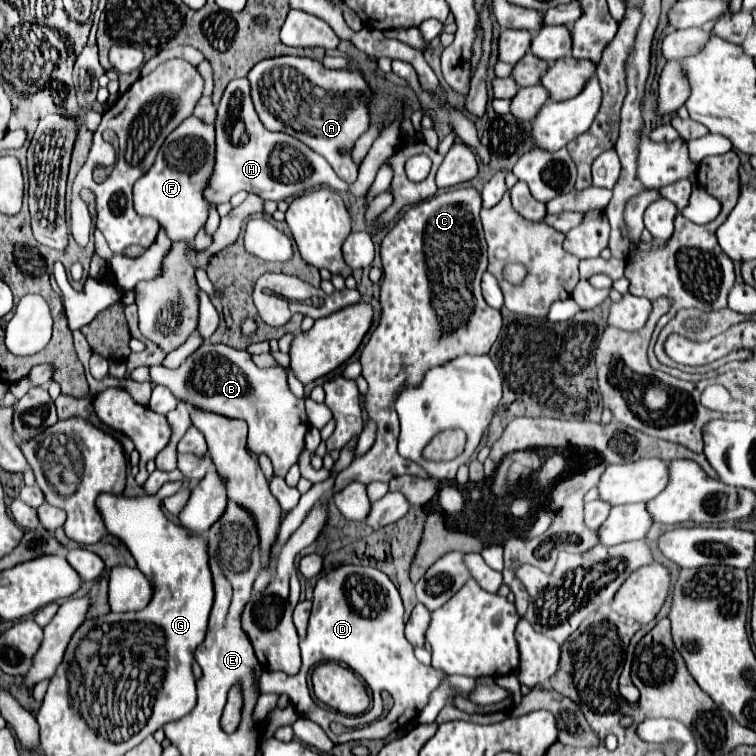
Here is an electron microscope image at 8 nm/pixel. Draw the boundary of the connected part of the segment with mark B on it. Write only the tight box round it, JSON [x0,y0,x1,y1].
[151,340,309,476]

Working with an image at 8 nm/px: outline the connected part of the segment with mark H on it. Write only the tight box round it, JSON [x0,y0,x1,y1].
[205,78,347,206]

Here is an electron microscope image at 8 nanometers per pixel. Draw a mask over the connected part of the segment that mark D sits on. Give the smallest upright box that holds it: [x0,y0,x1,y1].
[261,566,447,744]

